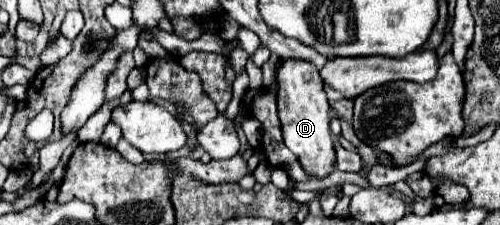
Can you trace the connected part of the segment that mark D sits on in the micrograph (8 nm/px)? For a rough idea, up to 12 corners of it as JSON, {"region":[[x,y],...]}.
{"region":[[281,61],[285,145],[307,175],[329,177],[335,149],[319,69]]}

